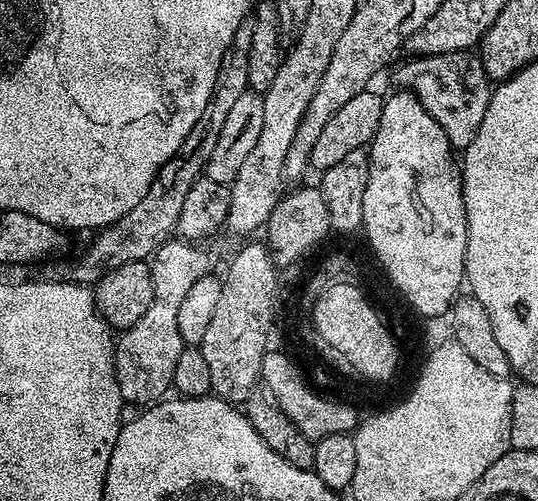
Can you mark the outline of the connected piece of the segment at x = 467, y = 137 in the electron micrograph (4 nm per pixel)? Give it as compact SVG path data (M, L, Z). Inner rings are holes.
M468 51L405 58L397 68L396 87L419 98L423 110L427 110L427 114L431 114L431 118L439 122L443 134L447 134L447 142L454 150L468 150L471 142L475 142L479 125L485 120L487 106L491 103L491 81L483 70L480 55L470 54Z

